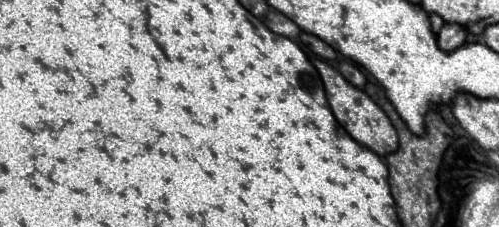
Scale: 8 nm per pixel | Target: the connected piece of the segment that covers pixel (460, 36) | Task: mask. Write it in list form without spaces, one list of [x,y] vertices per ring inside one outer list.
[[[443,25],[443,29],[441,29],[439,35],[437,35],[439,47],[441,47],[443,51],[447,51],[447,53],[451,53],[451,51],[455,51],[457,47],[465,45],[465,41],[467,41],[467,31],[465,31],[465,27],[461,27],[461,25]]]

